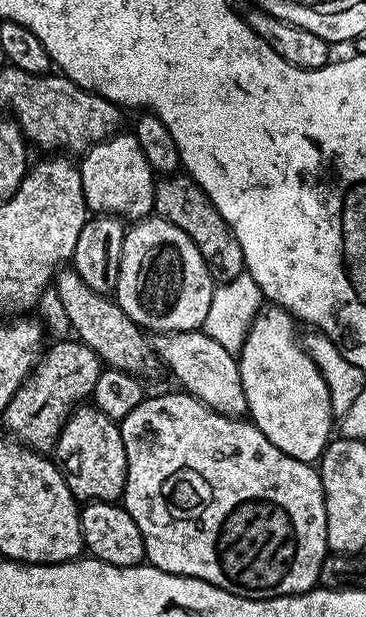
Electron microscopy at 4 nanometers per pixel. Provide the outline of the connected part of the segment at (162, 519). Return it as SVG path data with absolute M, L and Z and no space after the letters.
M157 395L142 399L125 419L120 420L121 436L127 453L127 481L123 506L127 513L139 525L139 533L143 533L145 558L150 564L167 573L175 573L183 577L195 577L199 581L207 581L219 589L227 589L227 593L235 593L244 599L270 599L284 595L302 595L304 591L314 590L318 586L320 566L323 563L329 546L327 545L327 509L323 497L321 472L314 464L295 461L295 457L287 457L283 449L275 449L263 433L245 417L220 415L203 401L193 395Z

